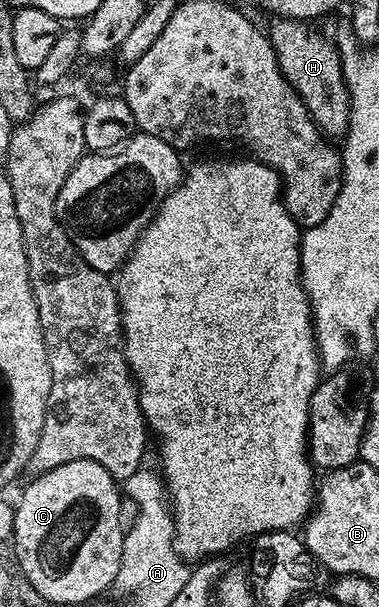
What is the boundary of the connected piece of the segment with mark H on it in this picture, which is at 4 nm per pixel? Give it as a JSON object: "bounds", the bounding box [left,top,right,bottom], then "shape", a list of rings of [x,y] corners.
{"bounds":[269,18,351,137],"shape":[[[282,18],[271,21],[269,35],[281,74],[293,86],[324,137],[346,137],[351,124],[351,99],[343,77],[344,57],[321,33],[314,32],[310,23]]]}

